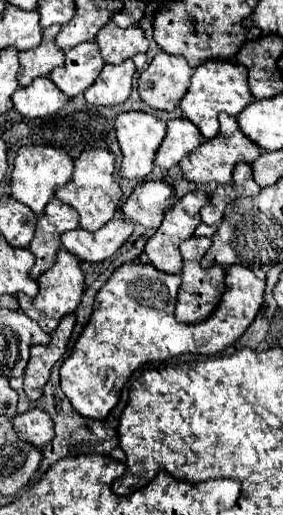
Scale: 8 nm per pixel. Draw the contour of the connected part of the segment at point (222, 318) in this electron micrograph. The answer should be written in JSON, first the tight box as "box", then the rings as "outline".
{"box":[60,261,264,419],"outline":[[[138,261],[118,267],[112,273],[112,277],[104,283],[104,287],[96,295],[94,313],[92,313],[88,325],[84,327],[82,335],[78,337],[72,355],[60,367],[62,391],[80,415],[90,417],[90,419],[108,417],[108,413],[116,407],[116,403],[120,399],[120,391],[122,391],[124,383],[130,379],[130,375],[138,367],[142,367],[146,363],[168,361],[168,359],[184,355],[184,353],[216,355],[216,353],[224,351],[248,329],[248,325],[254,321],[254,317],[258,315],[258,309],[262,307],[262,301],[264,301],[262,299],[264,297],[264,281],[258,279],[252,273],[252,269],[248,269],[248,267],[230,265],[226,271],[226,291],[224,291],[218,307],[214,309],[214,313],[202,323],[184,325],[174,319],[174,301],[176,301],[178,285],[180,285],[178,273],[162,273],[162,271],[154,269],[154,265],[138,263]]]}

